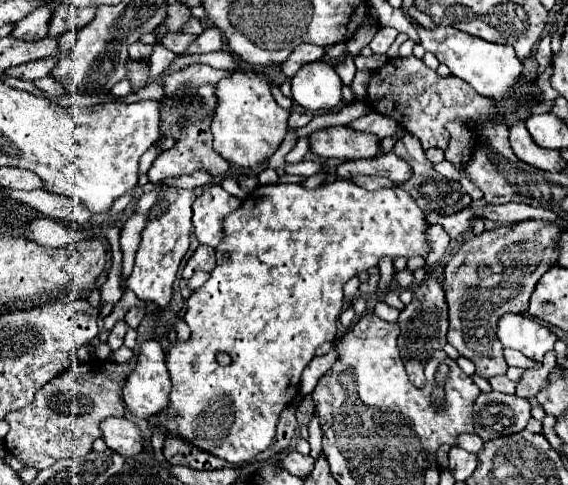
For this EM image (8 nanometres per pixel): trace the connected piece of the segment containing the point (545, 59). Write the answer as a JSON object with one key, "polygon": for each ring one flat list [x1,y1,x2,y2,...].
{"polygon":[[547,35,540,40,535,54,535,58,541,69,545,69,551,65,552,55,551,36]]}

